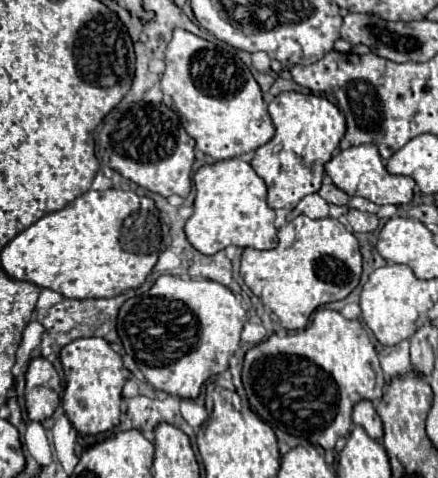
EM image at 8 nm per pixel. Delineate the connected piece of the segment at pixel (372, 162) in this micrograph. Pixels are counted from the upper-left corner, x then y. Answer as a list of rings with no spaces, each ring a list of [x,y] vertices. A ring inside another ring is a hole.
[[[351,146],[347,150],[337,152],[327,164],[325,164],[327,174],[331,176],[333,184],[347,192],[349,196],[363,196],[375,204],[409,204],[413,200],[413,188],[415,182],[413,178],[407,176],[393,176],[385,170],[385,164],[377,152],[377,146]]]

